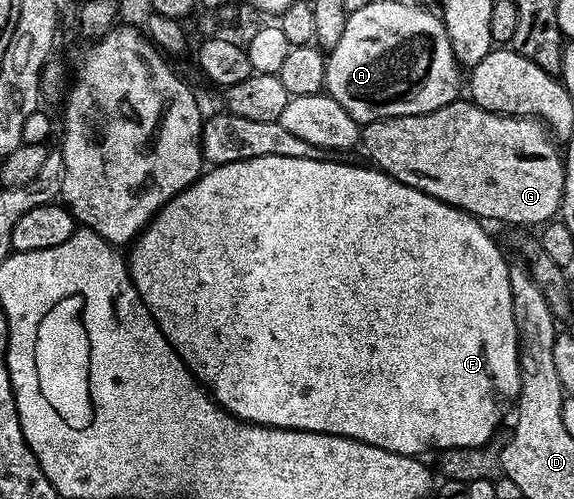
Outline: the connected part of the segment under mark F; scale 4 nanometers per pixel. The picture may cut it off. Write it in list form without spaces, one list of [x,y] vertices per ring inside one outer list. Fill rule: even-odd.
[[[264,155],[264,156],[263,156],[263,157],[257,157],[257,158],[256,158],[256,159],[244,159],[244,160],[243,160],[243,161],[241,161],[241,162],[240,162],[240,163],[228,163],[228,164],[227,164],[227,165],[215,165],[215,166],[213,166],[213,167],[210,167],[210,168],[207,168],[207,169],[206,169],[206,170],[205,170],[205,172],[203,172],[203,174],[202,174],[202,176],[200,176],[200,177],[197,177],[197,178],[196,178],[196,180],[195,180],[195,181],[194,181],[194,182],[193,182],[193,183],[192,183],[192,184],[191,184],[191,185],[189,185],[189,187],[188,187],[188,188],[186,188],[186,189],[185,189],[185,190],[184,190],[184,191],[180,191],[180,192],[179,192],[179,193],[177,193],[177,194],[176,194],[176,196],[175,196],[175,197],[174,197],[174,198],[172,198],[172,200],[171,200],[171,201],[169,201],[169,203],[167,203],[167,204],[166,204],[166,206],[164,206],[164,207],[163,207],[163,209],[161,209],[161,210],[160,210],[160,212],[159,212],[159,213],[157,213],[157,215],[155,215],[155,217],[154,217],[154,218],[153,218],[153,219],[152,219],[152,220],[150,220],[150,221],[149,221],[149,223],[148,223],[148,224],[147,224],[147,225],[146,225],[146,228],[145,228],[145,229],[143,229],[143,230],[142,230],[142,232],[141,232],[141,233],[139,233],[139,234],[138,234],[138,236],[137,236],[137,238],[136,238],[136,240],[135,240],[135,241],[134,241],[134,242],[133,242],[133,244],[131,244],[131,245],[130,245],[130,246],[129,246],[129,249],[128,249],[128,268],[129,268],[129,271],[130,271],[130,278],[131,278],[131,279],[132,279],[132,283],[133,283],[133,284],[134,284],[134,286],[135,286],[135,287],[136,287],[136,291],[137,291],[137,292],[138,292],[138,294],[139,294],[139,295],[140,295],[140,299],[141,299],[141,300],[142,300],[142,301],[143,301],[143,303],[145,303],[145,304],[146,304],[146,306],[147,306],[147,307],[148,307],[148,311],[149,311],[149,312],[150,312],[150,314],[151,314],[151,315],[153,315],[153,317],[154,317],[154,321],[155,321],[155,323],[157,323],[157,325],[158,325],[158,329],[159,329],[159,331],[161,331],[161,332],[162,332],[162,333],[163,333],[163,335],[165,335],[165,336],[166,336],[166,338],[167,338],[167,339],[168,339],[168,343],[169,343],[169,344],[170,344],[170,345],[171,345],[171,346],[172,346],[172,348],[173,348],[173,349],[174,349],[174,350],[175,350],[175,351],[177,351],[177,353],[178,353],[178,354],[180,354],[180,356],[182,356],[182,361],[183,361],[183,363],[184,363],[184,364],[185,364],[185,365],[187,365],[187,366],[188,366],[188,368],[189,368],[189,369],[190,369],[190,372],[191,372],[191,373],[193,373],[193,374],[194,374],[194,376],[195,376],[195,377],[197,377],[197,378],[198,378],[198,380],[199,380],[199,382],[201,382],[201,384],[202,384],[202,385],[203,385],[203,386],[206,386],[206,387],[208,387],[208,392],[209,392],[209,394],[210,394],[210,396],[211,396],[211,397],[213,397],[213,398],[214,398],[214,400],[215,400],[215,401],[217,401],[217,402],[218,402],[218,404],[219,404],[219,405],[221,405],[221,406],[222,406],[222,408],[223,408],[223,409],[227,409],[227,410],[228,410],[228,411],[229,411],[229,412],[230,412],[230,413],[231,413],[231,415],[233,415],[233,416],[234,416],[234,417],[239,417],[239,418],[240,418],[240,420],[241,420],[241,421],[251,421],[251,423],[252,423],[252,424],[253,424],[253,425],[268,425],[268,426],[270,426],[270,428],[272,428],[272,429],[299,429],[299,430],[300,430],[300,431],[312,431],[312,432],[313,432],[313,433],[331,433],[331,434],[332,434],[332,435],[340,435],[340,436],[341,436],[341,437],[347,437],[347,438],[348,438],[348,439],[356,439],[356,440],[357,440],[357,441],[359,441],[359,442],[360,442],[360,443],[368,443],[368,444],[369,444],[369,445],[371,445],[371,446],[372,446],[372,447],[380,447],[380,448],[381,448],[381,449],[383,449],[383,450],[384,450],[384,451],[392,451],[392,452],[393,452],[393,453],[408,453],[408,454],[411,454],[411,455],[422,455],[422,452],[424,452],[424,451],[425,451],[425,449],[434,449],[434,448],[435,448],[435,449],[434,449],[434,450],[438,450],[438,451],[441,451],[441,450],[444,450],[444,449],[448,449],[448,448],[478,448],[478,447],[479,447],[479,446],[483,446],[483,445],[485,445],[485,444],[486,444],[486,443],[487,443],[487,442],[488,442],[488,441],[490,441],[490,439],[491,439],[491,438],[492,438],[492,437],[494,437],[494,435],[495,435],[495,434],[496,434],[496,433],[497,433],[497,431],[498,431],[498,430],[499,430],[499,428],[500,428],[500,426],[501,426],[501,425],[502,425],[502,424],[503,424],[503,421],[504,421],[504,420],[502,420],[502,416],[504,416],[504,415],[505,415],[505,413],[506,413],[506,408],[508,408],[508,407],[509,407],[509,405],[510,405],[510,408],[511,408],[511,406],[513,406],[513,405],[514,405],[514,404],[515,404],[515,402],[517,402],[517,400],[518,400],[518,392],[520,392],[520,391],[521,391],[521,390],[522,390],[522,388],[521,388],[521,387],[520,387],[520,367],[519,367],[519,366],[518,366],[518,332],[517,332],[517,331],[516,331],[516,327],[515,327],[515,326],[514,326],[514,316],[513,316],[513,315],[512,315],[512,291],[511,291],[511,290],[510,290],[510,265],[509,265],[509,264],[508,264],[508,260],[507,260],[507,261],[506,261],[506,257],[505,257],[505,255],[504,255],[504,254],[502,254],[502,249],[501,249],[501,247],[500,247],[500,246],[498,246],[498,245],[497,245],[497,243],[496,243],[496,242],[494,242],[494,241],[493,241],[493,239],[492,239],[492,238],[490,238],[490,237],[489,237],[489,235],[488,235],[488,234],[486,234],[486,229],[487,229],[487,226],[486,226],[486,225],[485,225],[485,224],[483,224],[483,222],[482,222],[482,221],[481,221],[481,220],[479,220],[479,218],[477,218],[477,217],[473,217],[473,215],[472,215],[472,214],[470,214],[470,213],[464,213],[464,212],[462,212],[462,210],[460,210],[460,209],[457,209],[457,208],[456,208],[456,207],[452,207],[452,206],[451,206],[451,205],[449,205],[449,204],[448,204],[448,203],[444,203],[444,202],[443,202],[443,201],[441,201],[441,200],[440,200],[440,199],[436,199],[436,198],[435,198],[435,197],[433,197],[433,196],[432,196],[432,195],[428,195],[428,194],[427,194],[427,193],[425,193],[425,192],[424,192],[424,191],[420,191],[420,190],[419,190],[419,189],[417,189],[417,188],[416,188],[416,187],[408,187],[408,186],[407,186],[407,185],[405,185],[405,184],[404,184],[404,183],[400,183],[400,182],[399,182],[399,181],[397,181],[397,179],[396,179],[396,178],[394,178],[394,177],[390,177],[390,176],[388,176],[388,174],[387,174],[387,173],[383,173],[383,172],[382,172],[382,170],[381,170],[381,169],[379,169],[379,168],[377,168],[377,167],[369,167],[369,168],[370,168],[370,169],[365,169],[365,167],[364,167],[364,166],[362,166],[362,165],[345,165],[345,163],[344,163],[344,162],[342,162],[342,161],[322,161],[322,160],[323,160],[323,159],[319,159],[319,158],[318,158],[318,157],[309,157],[309,158],[308,158],[308,159],[284,159],[284,155]]]

